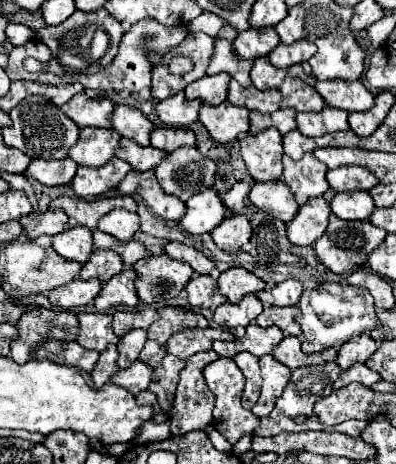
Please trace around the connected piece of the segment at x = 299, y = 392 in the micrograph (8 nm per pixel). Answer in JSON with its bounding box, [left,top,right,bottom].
[254,362,368,436]

